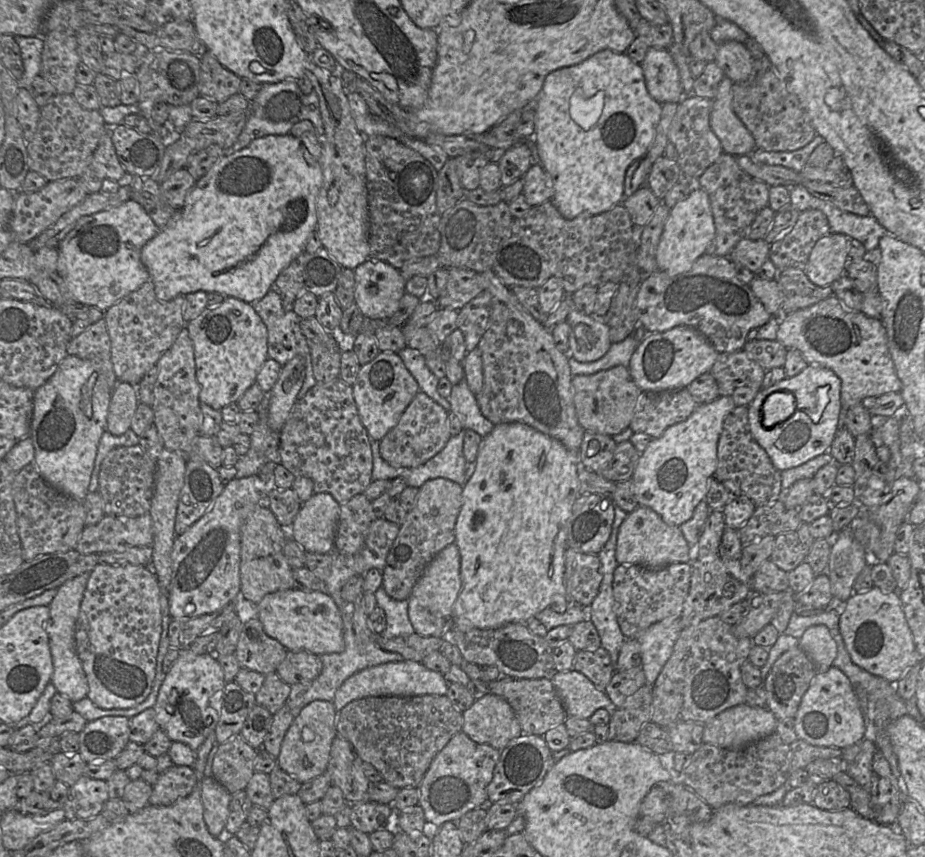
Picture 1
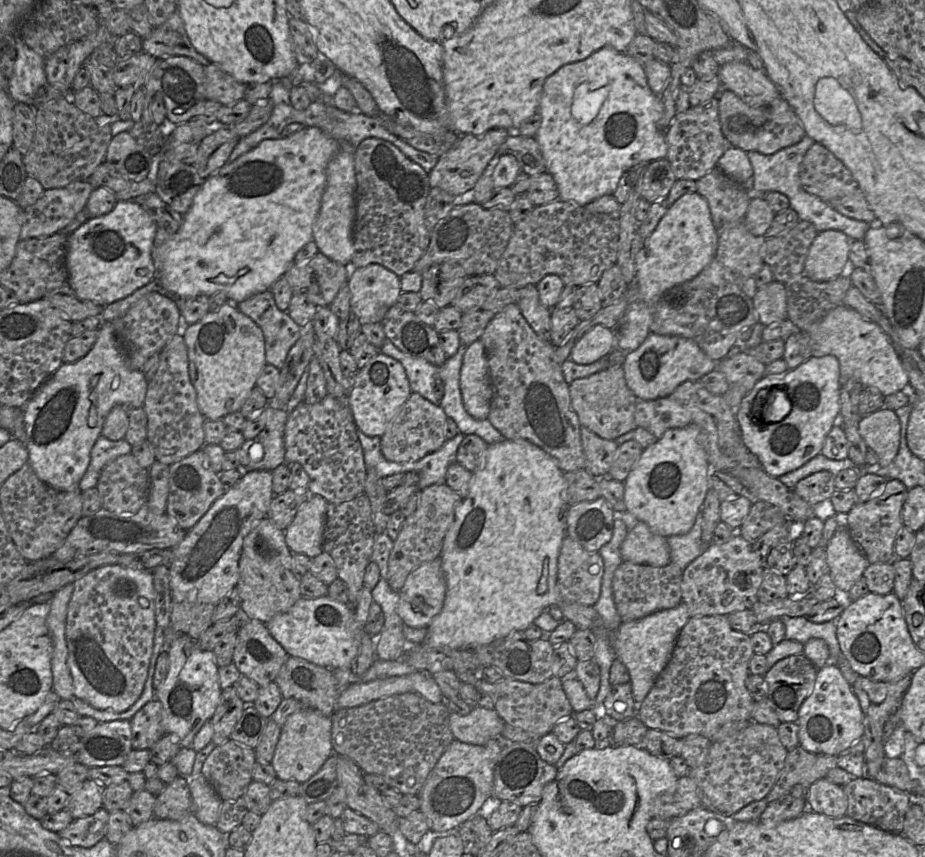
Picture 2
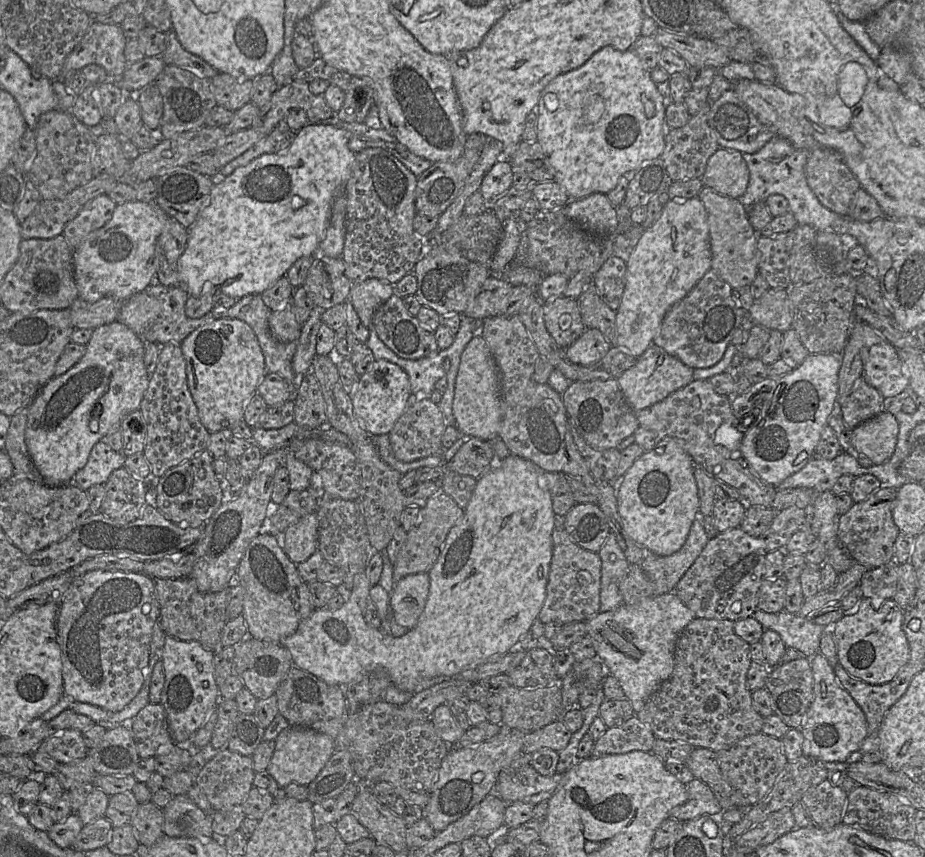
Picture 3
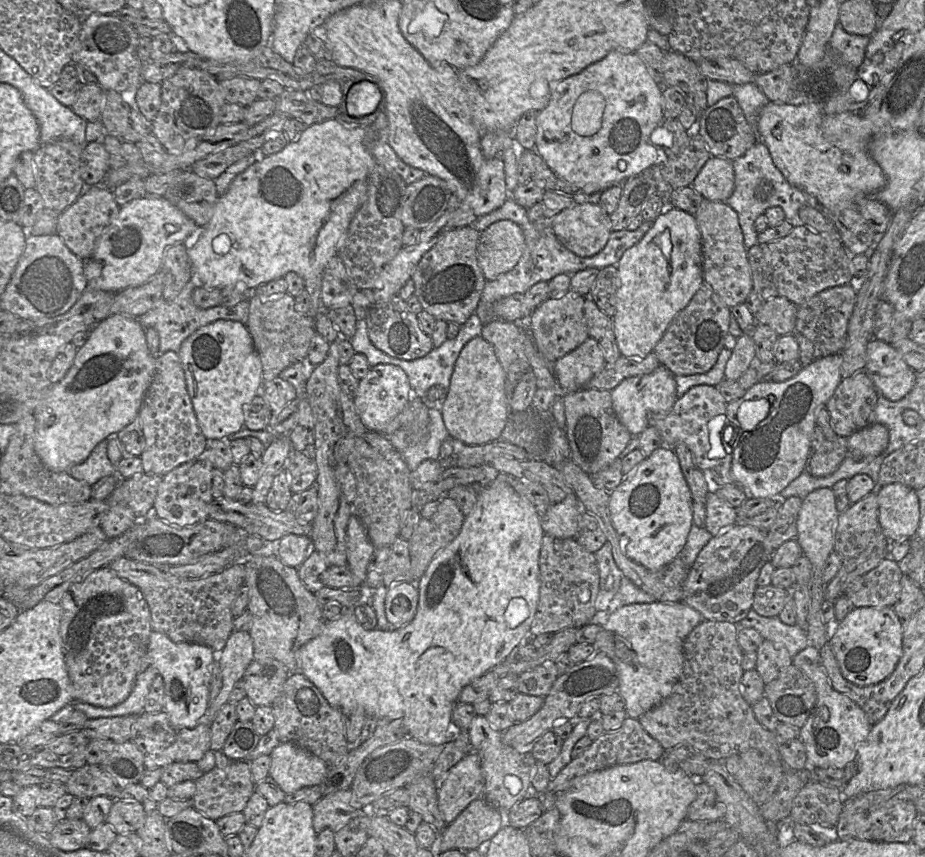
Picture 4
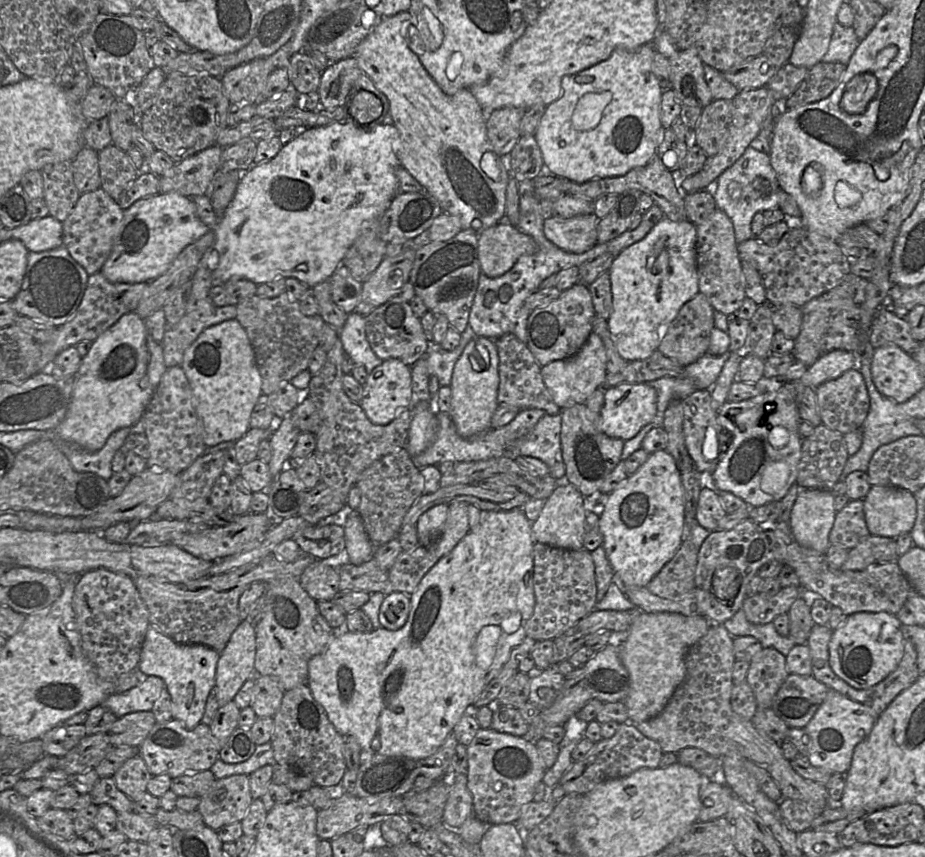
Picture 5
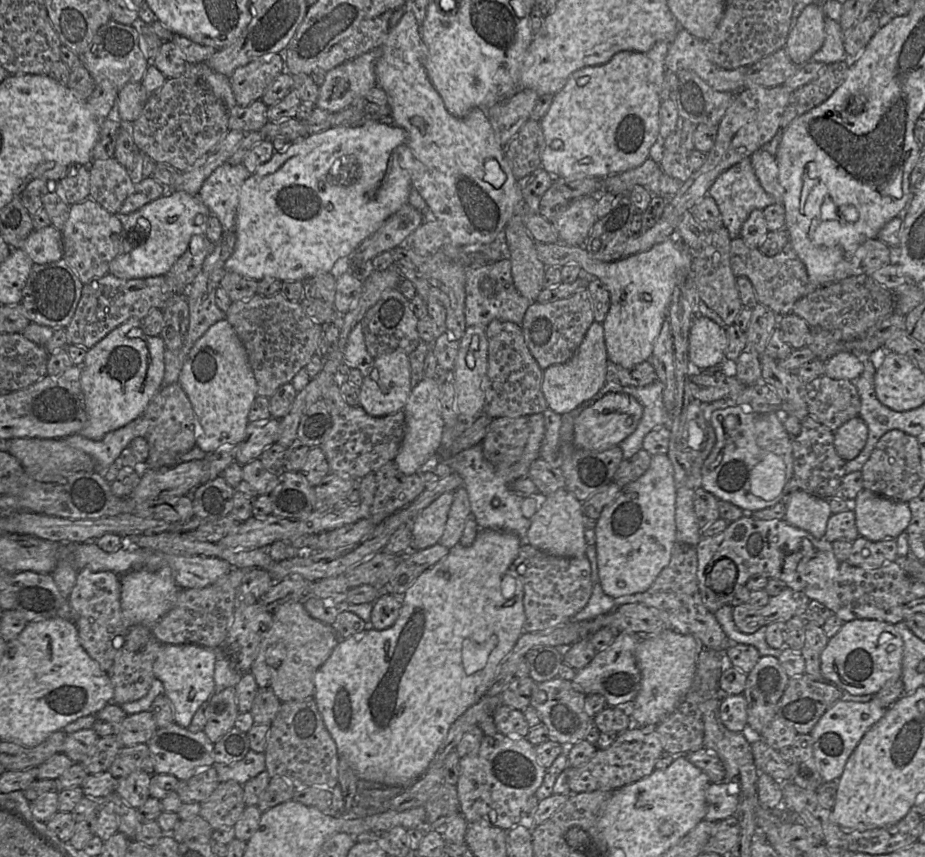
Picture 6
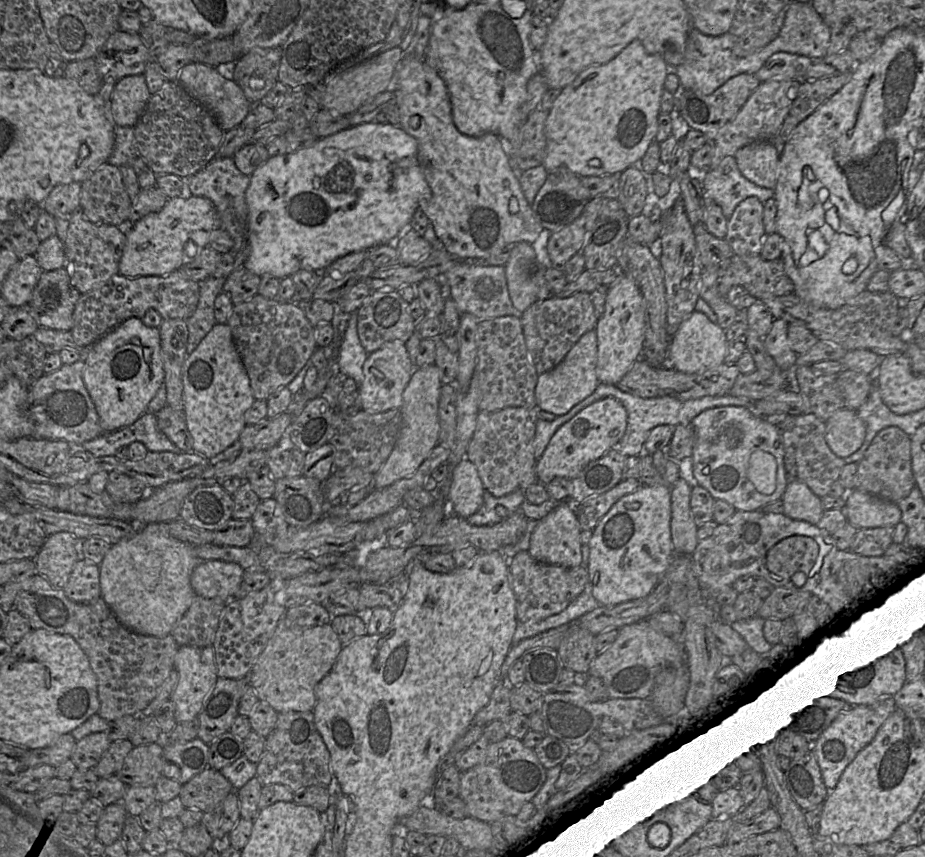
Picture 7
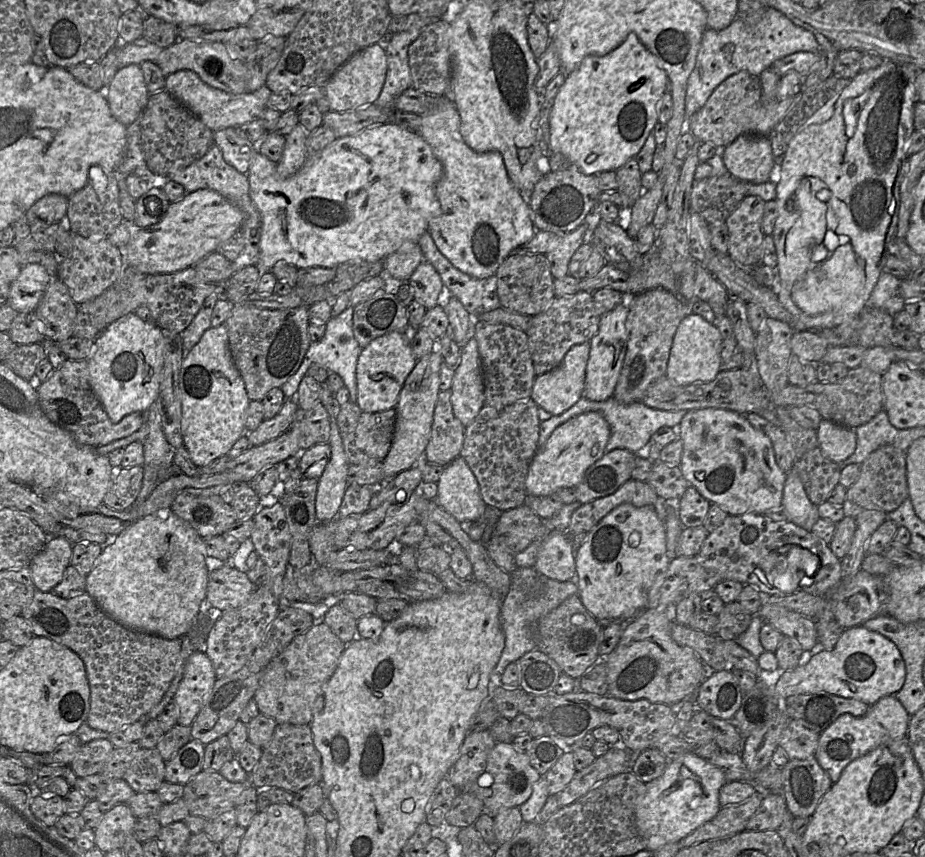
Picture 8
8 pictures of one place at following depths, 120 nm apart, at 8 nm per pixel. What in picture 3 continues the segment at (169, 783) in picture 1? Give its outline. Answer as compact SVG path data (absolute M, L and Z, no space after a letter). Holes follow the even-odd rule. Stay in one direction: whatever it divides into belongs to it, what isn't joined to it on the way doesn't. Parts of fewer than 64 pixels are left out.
M185 795L173 796L163 808L164 836L171 838L211 838L211 814L202 811Z

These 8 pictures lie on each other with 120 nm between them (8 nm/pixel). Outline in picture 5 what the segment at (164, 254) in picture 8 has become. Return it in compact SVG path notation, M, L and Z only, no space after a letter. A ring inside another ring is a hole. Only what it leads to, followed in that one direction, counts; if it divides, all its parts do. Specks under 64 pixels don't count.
M176 192L139 199L123 213L111 254L100 270L112 283L149 283L162 275L187 245L209 231L197 216L192 199Z

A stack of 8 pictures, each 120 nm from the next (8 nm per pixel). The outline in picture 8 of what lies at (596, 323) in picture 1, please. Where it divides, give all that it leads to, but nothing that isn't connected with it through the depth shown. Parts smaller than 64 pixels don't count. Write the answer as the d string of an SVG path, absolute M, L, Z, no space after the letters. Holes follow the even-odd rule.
M590 342L573 346L559 366L550 372L536 376L530 399L554 416L560 415L572 407L583 395L589 353Z

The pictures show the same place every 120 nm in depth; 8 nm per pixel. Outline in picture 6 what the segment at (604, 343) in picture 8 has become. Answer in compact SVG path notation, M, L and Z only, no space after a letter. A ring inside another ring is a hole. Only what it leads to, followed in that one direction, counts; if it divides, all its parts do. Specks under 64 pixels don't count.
M677 236L655 244L649 250L621 258L617 261L602 262L592 258L584 246L571 246L562 242L536 242L538 258L547 267L563 267L571 261L580 264L584 275L601 280L610 293L610 309L603 321L604 339L608 360L630 369L650 359L655 341L661 331L662 324L668 318L668 307L672 293L676 287L676 273L682 268L682 248L687 247Z

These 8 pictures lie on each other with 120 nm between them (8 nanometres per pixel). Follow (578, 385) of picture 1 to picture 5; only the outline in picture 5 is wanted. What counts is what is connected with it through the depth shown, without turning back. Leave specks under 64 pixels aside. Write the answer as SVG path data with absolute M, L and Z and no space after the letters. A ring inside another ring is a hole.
M598 388L586 401L561 411L561 445L566 466L565 478L588 500L600 492L607 476L621 461L625 441L609 437L601 431L601 410L605 402L605 390Z

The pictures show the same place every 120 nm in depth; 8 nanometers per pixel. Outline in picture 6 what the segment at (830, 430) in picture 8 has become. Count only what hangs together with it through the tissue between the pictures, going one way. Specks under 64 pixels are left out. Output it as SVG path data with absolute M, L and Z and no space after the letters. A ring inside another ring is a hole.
M860 416L848 420L834 432L837 454L845 461L856 458L864 448L867 437L867 425Z

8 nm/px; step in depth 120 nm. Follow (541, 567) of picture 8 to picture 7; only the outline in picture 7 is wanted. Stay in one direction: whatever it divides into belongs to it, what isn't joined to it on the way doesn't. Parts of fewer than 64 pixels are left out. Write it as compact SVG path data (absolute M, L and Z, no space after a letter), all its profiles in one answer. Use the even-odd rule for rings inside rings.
M563 502L538 521L528 551L541 563L578 567L582 563L581 531L574 507Z

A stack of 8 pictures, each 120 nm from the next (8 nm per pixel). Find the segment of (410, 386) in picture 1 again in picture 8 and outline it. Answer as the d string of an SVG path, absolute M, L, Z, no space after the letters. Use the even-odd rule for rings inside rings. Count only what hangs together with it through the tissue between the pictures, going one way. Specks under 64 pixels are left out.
M390 332L372 340L359 355L356 367L357 404L363 412L395 408L401 389L417 362L410 342L401 332Z

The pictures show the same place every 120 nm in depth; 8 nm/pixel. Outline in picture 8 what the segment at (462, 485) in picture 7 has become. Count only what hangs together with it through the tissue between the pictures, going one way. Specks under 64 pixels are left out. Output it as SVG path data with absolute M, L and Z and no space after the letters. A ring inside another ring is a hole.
M462 457L444 467L438 484L437 503L460 523L475 523L487 508L478 481Z

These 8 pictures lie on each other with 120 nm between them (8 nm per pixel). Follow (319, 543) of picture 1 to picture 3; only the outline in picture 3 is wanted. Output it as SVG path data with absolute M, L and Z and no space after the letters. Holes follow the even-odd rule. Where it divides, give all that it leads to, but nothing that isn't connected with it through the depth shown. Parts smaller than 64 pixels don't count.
M310 513L284 532L283 550L295 564L306 561L318 550L318 516Z

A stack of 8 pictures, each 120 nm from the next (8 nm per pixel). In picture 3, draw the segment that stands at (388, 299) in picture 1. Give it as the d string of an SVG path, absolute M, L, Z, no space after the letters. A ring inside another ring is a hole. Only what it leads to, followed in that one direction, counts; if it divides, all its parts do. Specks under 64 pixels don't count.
M371 278L361 283L354 283L349 300L363 325L368 327L373 326L372 320L376 310L395 292L394 285L385 280Z

